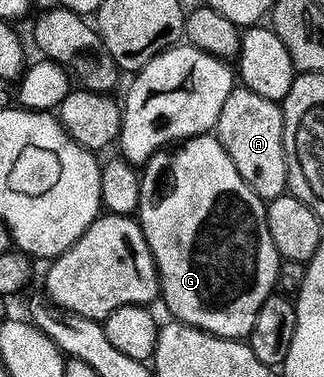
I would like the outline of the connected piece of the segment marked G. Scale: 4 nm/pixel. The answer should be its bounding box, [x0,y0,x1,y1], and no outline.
[138,133,282,339]

